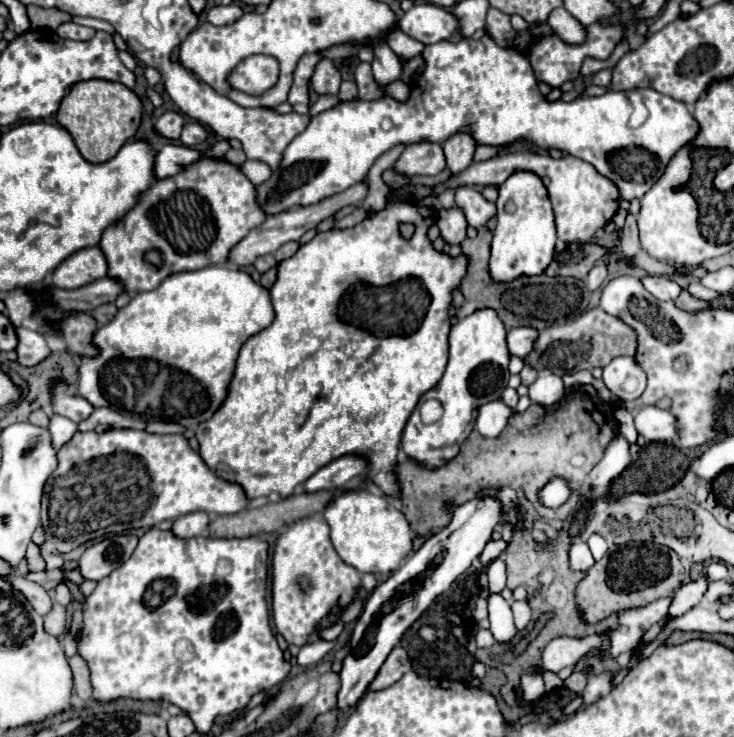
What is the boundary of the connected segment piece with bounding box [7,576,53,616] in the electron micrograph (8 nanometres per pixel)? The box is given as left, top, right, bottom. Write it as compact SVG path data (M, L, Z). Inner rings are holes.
M7 576L7 580L9 580L17 590L21 590L21 592L27 596L29 604L31 604L41 616L45 616L45 614L51 612L53 600L51 600L49 592L47 592L41 584L29 582L29 580L25 580L25 578L9 578L9 576Z

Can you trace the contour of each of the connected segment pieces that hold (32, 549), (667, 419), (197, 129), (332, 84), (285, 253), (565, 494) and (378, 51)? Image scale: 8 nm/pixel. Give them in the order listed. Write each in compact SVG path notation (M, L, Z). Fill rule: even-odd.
M30 542L27 548L26 559L29 571L44 571L45 561L41 558L40 548L33 542Z
M655 406L641 408L635 414L635 428L645 438L645 442L675 444L679 440L677 418L669 410L661 410Z
M187 122L183 126L183 132L181 132L181 144L189 146L189 148L195 148L195 146L201 146L207 138L207 132L205 132L205 126L199 124L199 122Z
M321 58L311 78L311 86L315 88L315 92L317 94L337 94L339 84L341 84L341 74L337 66L333 64L333 60Z
M287 242L287 244L283 244L283 246L275 252L275 260L277 260L277 262L287 260L287 258L291 258L297 250L299 250L299 244L297 244L297 242Z
M555 476L543 488L539 488L537 498L545 508L559 508L571 498L571 494L573 494L573 490L569 486L569 480Z
M379 42L373 46L373 76L377 80L377 84L389 84L393 80L397 80L401 76L401 62L399 58L393 54L393 50L387 46L387 42Z

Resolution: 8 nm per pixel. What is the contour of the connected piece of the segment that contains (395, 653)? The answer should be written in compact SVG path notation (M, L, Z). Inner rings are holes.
M397 646L391 650L391 654L387 656L385 664L381 666L379 674L375 676L375 680L371 682L371 690L381 690L381 688L387 688L391 684L395 684L403 674L407 674L411 670L411 660L407 656L407 652Z

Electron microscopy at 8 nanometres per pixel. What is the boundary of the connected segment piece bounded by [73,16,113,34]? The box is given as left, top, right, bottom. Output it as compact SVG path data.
M75 16L73 22L83 24L83 26L91 26L91 28L95 28L95 30L105 30L105 32L113 34L113 26L111 26L109 22L105 22L105 20L97 20L97 18L79 18L79 16Z

